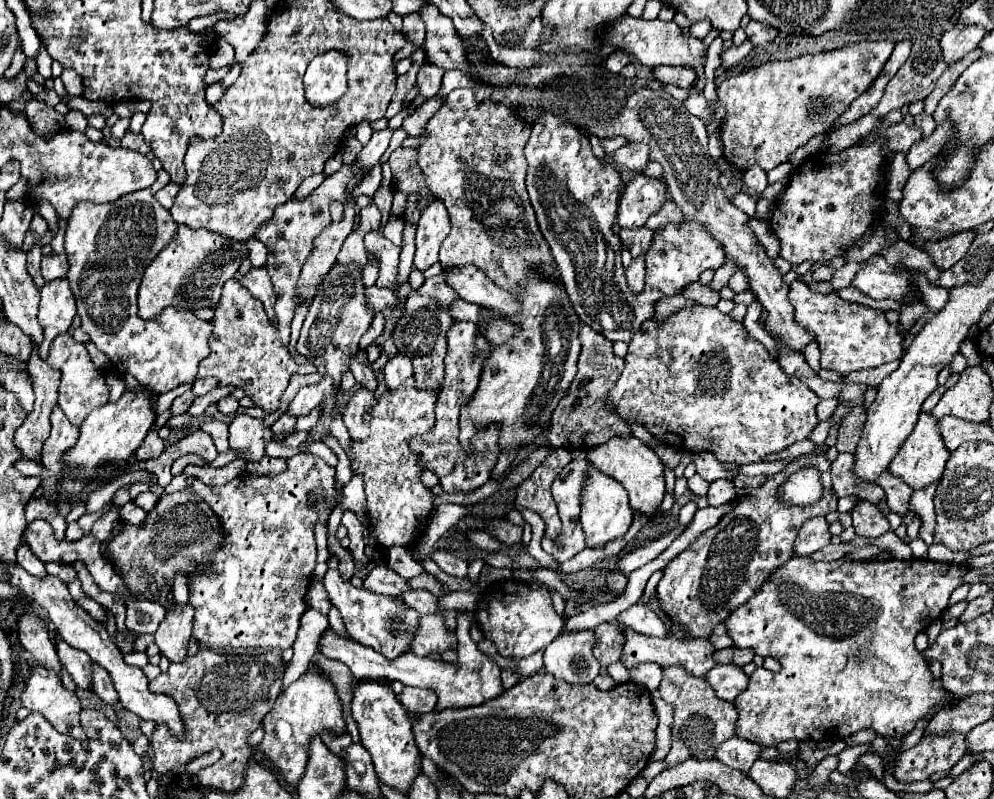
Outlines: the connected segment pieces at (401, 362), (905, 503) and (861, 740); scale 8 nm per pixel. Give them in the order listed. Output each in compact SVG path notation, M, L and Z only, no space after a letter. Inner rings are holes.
M399 353L393 359L389 359L389 363L383 369L383 377L385 377L385 383L387 383L389 389L397 389L411 375L413 375L411 357L399 355Z
M885 471L883 475L879 475L877 485L885 491L887 505L889 505L891 511L895 511L899 515L909 511L909 497L911 497L913 489L907 483L903 483L903 479L899 479L899 477L891 475L889 471Z
M864 729L849 737L846 737L845 739L851 739L846 740L847 746L856 746L870 743L875 739L875 737L876 733L872 729Z

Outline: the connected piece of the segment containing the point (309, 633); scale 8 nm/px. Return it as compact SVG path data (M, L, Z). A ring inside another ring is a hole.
M309 609L303 619L301 619L301 627L293 645L293 659L287 665L285 671L285 679L283 679L283 689L287 689L291 683L295 683L309 667L311 657L317 653L317 641L319 635L323 635L323 631L327 631L329 623L327 623L327 615L323 615L317 609Z

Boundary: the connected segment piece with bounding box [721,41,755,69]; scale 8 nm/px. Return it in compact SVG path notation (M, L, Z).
M745 41L743 45L733 45L731 49L725 49L723 51L723 65L721 65L721 69L725 69L725 67L733 67L733 65L739 65L751 51L755 49L755 45L751 43L751 41Z

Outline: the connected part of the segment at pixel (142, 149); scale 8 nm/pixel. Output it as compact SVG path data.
M125 133L123 141L121 141L121 147L131 149L131 151L139 151L139 153L143 153L143 155L147 155L147 153L151 151L151 149L147 147L143 135L135 135L135 133Z

